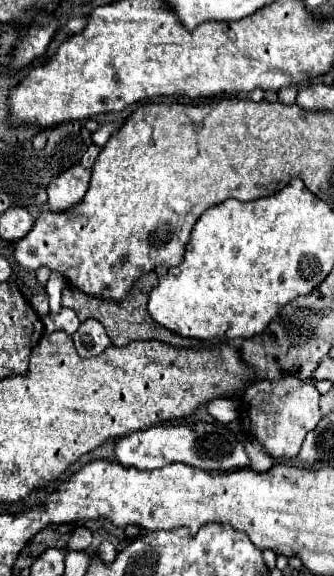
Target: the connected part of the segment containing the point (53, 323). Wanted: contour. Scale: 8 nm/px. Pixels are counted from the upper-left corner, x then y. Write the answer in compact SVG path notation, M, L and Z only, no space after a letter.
M63 307L59 313L47 313L45 317L41 317L43 327L45 327L45 335L51 335L53 331L65 331L69 335L73 335L79 329L79 319L75 317L73 309Z

